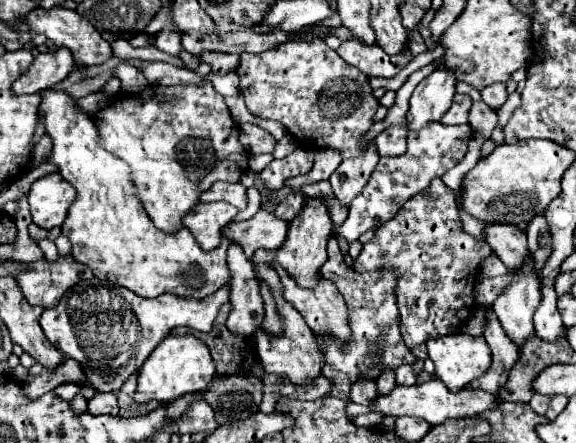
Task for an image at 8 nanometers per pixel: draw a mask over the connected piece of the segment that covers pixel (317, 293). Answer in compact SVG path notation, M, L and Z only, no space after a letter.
M277 263L273 265L275 271L279 273L281 277L281 283L285 287L283 295L285 299L301 313L301 317L305 319L305 323L311 327L313 333L323 333L323 335L333 335L341 341L345 341L349 335L349 325L347 325L347 317L345 317L345 301L341 297L341 293L337 291L335 283L325 279L323 275L319 275L319 283L313 287L313 289L303 289L295 283L295 279L291 279L291 275L287 275L287 271L283 271L283 267L279 267Z

